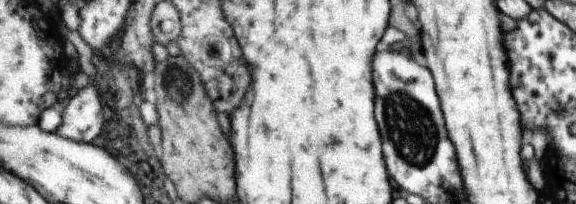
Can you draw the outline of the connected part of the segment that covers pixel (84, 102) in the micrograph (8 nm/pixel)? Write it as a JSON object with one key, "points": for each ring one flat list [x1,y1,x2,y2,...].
{"points":[[93,83,87,84,70,98,62,111,62,124,55,132,78,142,95,142,107,123,104,105,99,89]]}

